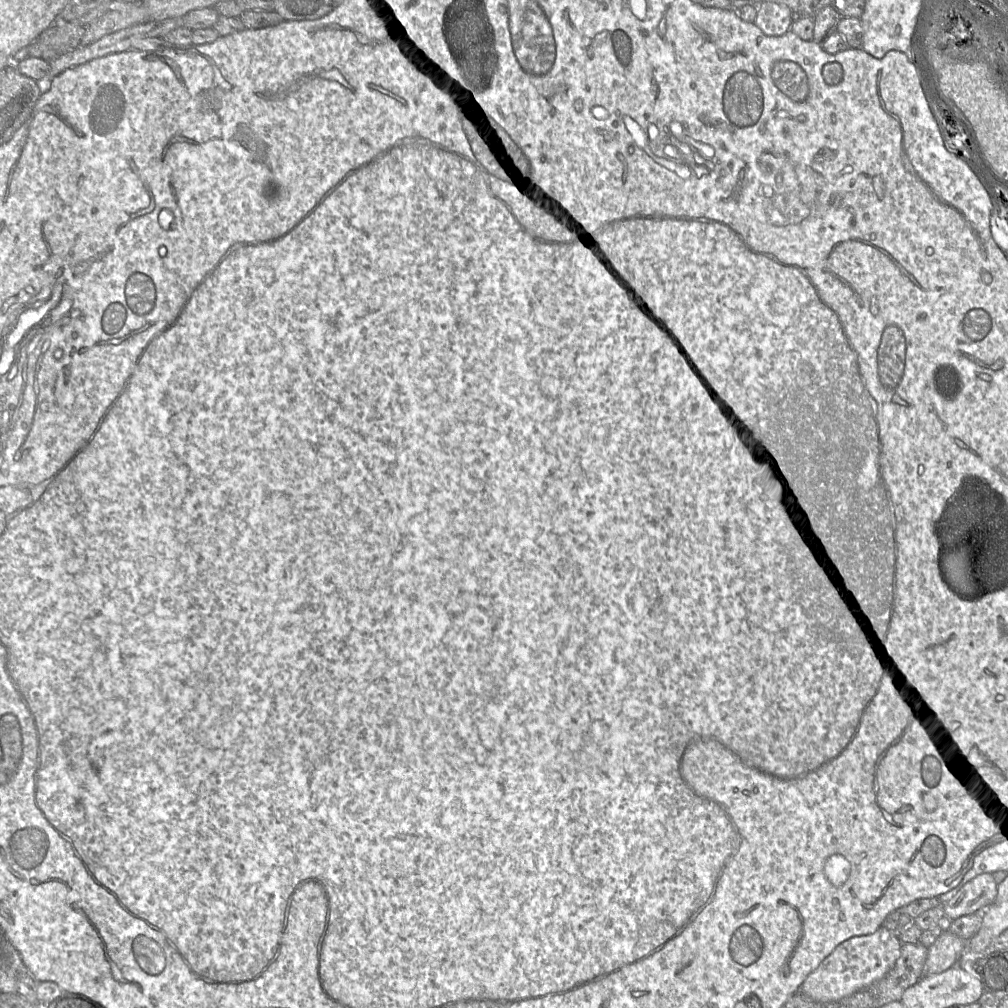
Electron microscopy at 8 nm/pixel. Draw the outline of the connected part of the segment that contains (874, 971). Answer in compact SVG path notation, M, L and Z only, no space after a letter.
M881 926L871 934L848 938L823 958L803 981L799 992L821 1003L840 1001L883 978L899 958L901 945L893 932Z

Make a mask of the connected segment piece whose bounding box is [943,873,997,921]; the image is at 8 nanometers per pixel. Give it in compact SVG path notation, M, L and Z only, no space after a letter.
M982 873L961 884L957 893L943 903L946 921L969 915L990 905L997 896L997 884L991 873Z

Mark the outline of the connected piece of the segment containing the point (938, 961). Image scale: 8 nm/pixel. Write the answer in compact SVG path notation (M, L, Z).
M943 930L934 943L928 947L924 975L943 972L955 966L966 945L965 939Z

